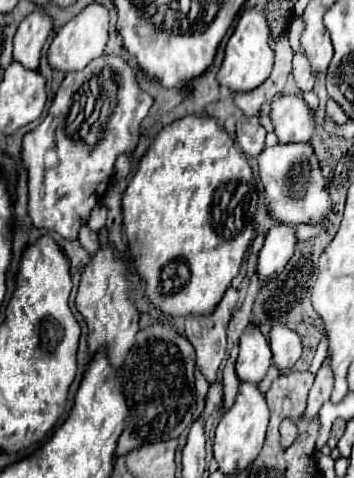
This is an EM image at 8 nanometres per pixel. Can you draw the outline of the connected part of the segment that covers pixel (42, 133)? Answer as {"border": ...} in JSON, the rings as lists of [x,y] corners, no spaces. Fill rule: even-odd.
{"border":[[[102,55],[96,63],[90,63],[84,71],[68,73],[50,105],[46,119],[24,137],[22,145],[22,161],[28,169],[28,215],[32,225],[38,229],[52,229],[64,239],[72,241],[78,237],[82,225],[86,225],[92,209],[102,201],[106,189],[110,185],[110,177],[114,173],[114,163],[122,153],[132,153],[138,145],[140,123],[148,115],[152,107],[152,97],[144,93],[138,83],[132,67],[114,55]],[[80,101],[80,113],[76,119],[68,119],[70,105]],[[48,149],[56,149],[58,165],[52,169],[44,169],[44,153]]]}

